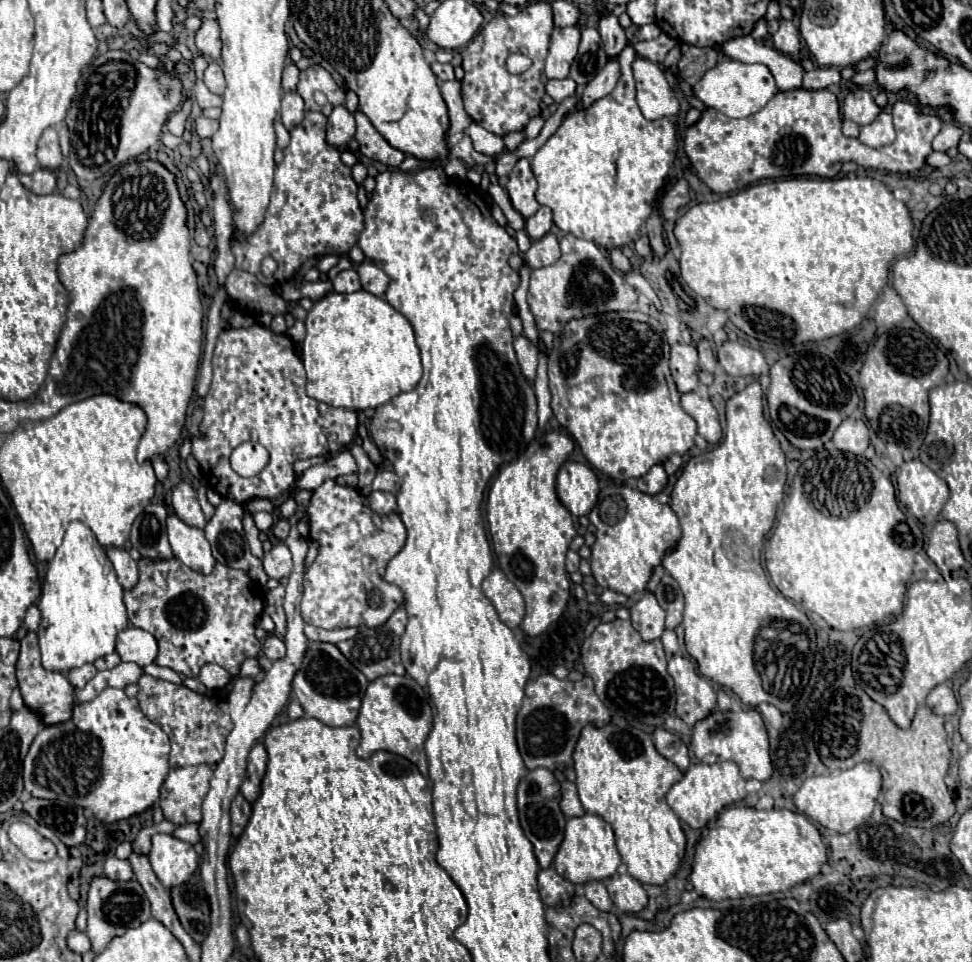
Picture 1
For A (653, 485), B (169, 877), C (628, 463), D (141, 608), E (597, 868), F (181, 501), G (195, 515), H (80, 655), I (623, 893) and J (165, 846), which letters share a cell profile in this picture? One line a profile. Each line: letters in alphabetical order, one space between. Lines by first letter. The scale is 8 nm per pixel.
A
B J
C
D
E
F G
H
I

